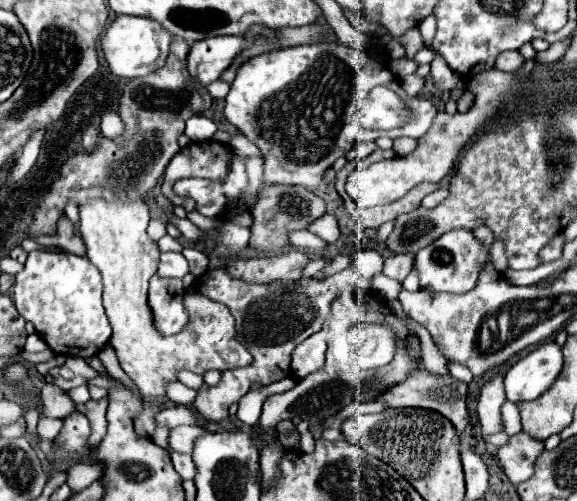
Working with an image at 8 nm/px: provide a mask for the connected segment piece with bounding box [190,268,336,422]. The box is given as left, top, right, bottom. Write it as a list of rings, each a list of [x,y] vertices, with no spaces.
[[[216,268],[216,270],[206,270],[206,274],[202,274],[198,278],[198,292],[224,304],[230,314],[234,316],[236,320],[236,338],[240,344],[244,344],[248,348],[248,352],[252,354],[252,364],[244,366],[244,368],[234,368],[234,370],[224,370],[222,372],[222,378],[216,386],[206,386],[202,384],[198,388],[198,394],[194,398],[194,402],[190,404],[190,408],[194,408],[194,412],[198,412],[198,416],[202,416],[204,420],[208,422],[222,422],[228,418],[228,408],[230,404],[238,404],[240,398],[250,390],[252,384],[272,384],[272,382],[278,382],[282,378],[288,378],[288,376],[282,376],[282,374],[288,374],[290,372],[290,354],[292,350],[302,342],[306,340],[308,336],[312,336],[312,332],[318,332],[322,328],[322,324],[328,322],[328,316],[330,316],[330,304],[334,300],[334,292],[336,292],[336,284],[332,280],[332,276],[328,278],[300,278],[300,280],[294,280],[294,282],[282,282],[282,280],[276,280],[276,282],[270,282],[270,284],[248,284],[244,280],[238,280],[238,278],[230,278],[222,268]]]

